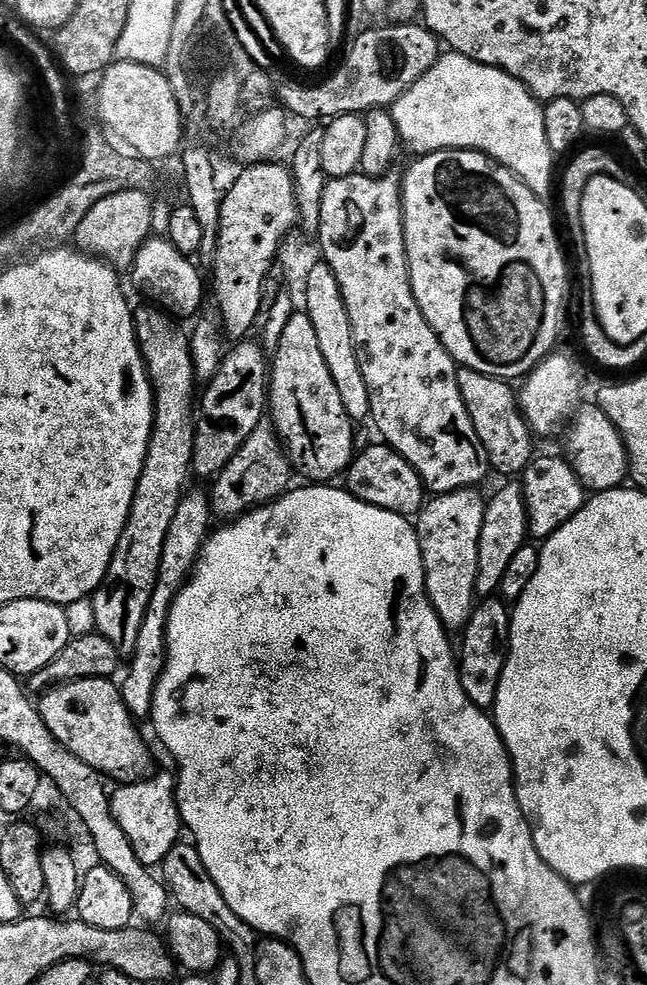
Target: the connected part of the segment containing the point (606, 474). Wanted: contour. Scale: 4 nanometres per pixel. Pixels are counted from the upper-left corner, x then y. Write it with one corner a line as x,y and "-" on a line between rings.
585,403
570,421
570,427
566,432
566,437
568,436
566,459
574,474
578,474
585,489
595,494
621,487
629,479
630,469
628,451
614,422
610,422
610,418
600,408
599,403
587,404

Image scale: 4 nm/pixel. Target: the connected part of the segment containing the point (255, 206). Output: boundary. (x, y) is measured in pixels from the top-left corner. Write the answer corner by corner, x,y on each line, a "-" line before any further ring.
269,162
267,164
254,164
243,169
244,173
237,178
232,184
232,189
229,192
225,191
223,193
220,208
221,208
221,218
220,218
220,229
217,234
217,248
215,259
211,261
210,267
212,267
212,280
210,276
210,292
216,295
216,304
220,307
220,314
218,313
219,323
222,325
223,331
231,338
233,341
239,342
249,335
248,332
252,327
257,324
261,319
260,307
263,306
263,288
264,280
271,274
274,269
274,265
277,263
281,244
285,241
285,237
289,235
297,226
296,219
296,198
294,196
294,178
292,177
292,169
287,163
280,164
281,162

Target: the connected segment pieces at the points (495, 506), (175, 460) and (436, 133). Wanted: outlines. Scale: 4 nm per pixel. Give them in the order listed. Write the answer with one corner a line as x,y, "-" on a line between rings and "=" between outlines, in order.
508,482
505,488
500,488
493,494
484,505
484,517
482,518
482,534
478,538
478,578
476,579
476,595
480,598
492,598
499,593
500,583
506,575
506,570
510,566
510,561
514,559
514,554
522,550
529,543
528,535
528,515
526,514
526,498
524,489
519,483
=
142,304
133,311
133,320
136,340
152,380
155,420
146,462
136,487
134,502
130,506
128,521
122,530
122,538
118,538
118,546
104,581
91,597
92,605
96,608
96,631
114,642
124,658
131,657
134,644
138,642
138,630
142,626
142,618
146,618
150,594
154,594
166,530
170,530
170,522
174,522
174,514
178,511
178,502
186,495
188,476
193,475
193,434
196,425
194,386
198,384
189,333
184,332
173,317
163,309
=
451,50
445,51
436,59
434,66
430,66
430,70
426,70
426,74
422,74
422,78
418,78
418,82
414,82
414,86
410,86
410,90
406,90
406,94
402,94
397,98
395,104
391,105
390,111
394,118
394,126
398,126
398,134
400,135
401,145
405,149
408,148
412,154
427,154
429,152
447,152
449,150
467,150
469,152
484,152
491,160
496,161
503,168
509,168
511,172
538,199
547,201
548,195
554,192
554,176
552,180
552,171
555,170
554,153
550,150
550,142
546,142
546,118
544,117
544,104
537,100
535,96
530,94
530,90
522,82
518,82
518,78
514,78
510,74
506,74
501,68
494,66
486,66
482,62
474,62
474,58
466,58
462,54

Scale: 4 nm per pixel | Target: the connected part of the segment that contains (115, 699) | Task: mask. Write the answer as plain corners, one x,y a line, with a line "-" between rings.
86,678
61,684
39,697
40,717
52,737
82,758
86,766
94,766
109,781
117,780
117,785
136,784
147,780
153,771
152,752
136,729
137,721
126,706
123,691
112,683
111,679

